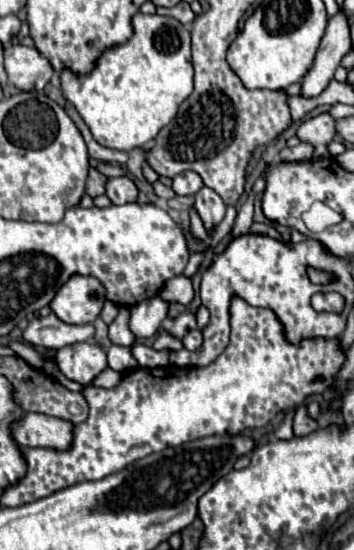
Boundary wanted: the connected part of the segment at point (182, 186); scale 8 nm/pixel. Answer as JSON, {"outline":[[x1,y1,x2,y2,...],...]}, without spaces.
{"outline":[[188,170,184,174,178,174,174,178,174,184,172,184,172,188,174,188,174,192,178,196,192,196,192,194,196,194,200,190,200,186,204,186,202,178,192,170]]}

